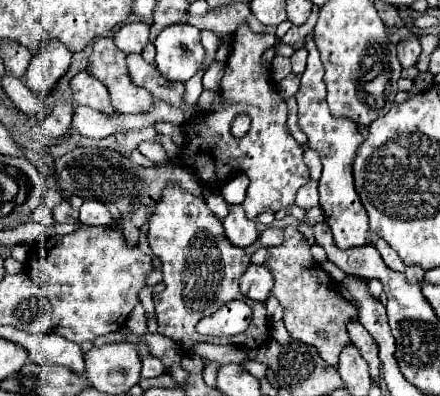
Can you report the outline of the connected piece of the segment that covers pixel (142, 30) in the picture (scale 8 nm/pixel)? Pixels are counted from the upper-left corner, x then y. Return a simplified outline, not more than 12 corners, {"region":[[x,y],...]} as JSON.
{"region":[[128,23],[114,35],[124,53],[142,53],[148,43],[146,23]]}

